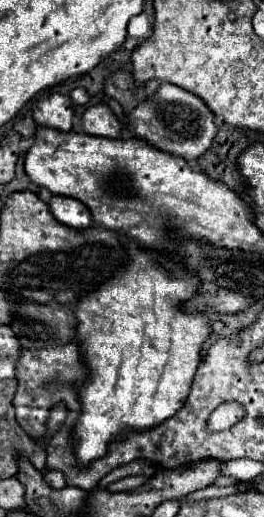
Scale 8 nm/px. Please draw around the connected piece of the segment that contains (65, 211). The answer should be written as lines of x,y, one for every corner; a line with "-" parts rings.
52,196
50,208
52,208
54,218
58,222
66,224
66,226
84,230
92,224
90,210
80,200
74,200
74,198
68,198
68,196

